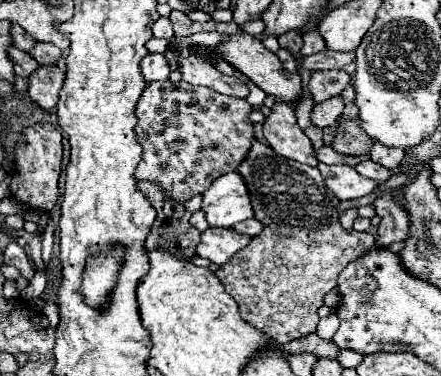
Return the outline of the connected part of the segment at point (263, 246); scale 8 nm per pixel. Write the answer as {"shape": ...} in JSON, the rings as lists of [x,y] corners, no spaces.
{"shape":[[[255,141],[237,171],[243,175],[249,187],[255,217],[265,225],[265,229],[263,233],[253,237],[245,249],[237,251],[233,259],[229,259],[215,275],[225,285],[225,291],[237,301],[241,317],[273,337],[279,345],[285,345],[289,341],[295,341],[297,337],[315,333],[319,323],[317,309],[323,305],[323,297],[337,285],[337,277],[345,269],[345,265],[349,265],[349,261],[355,261],[357,257],[363,257],[375,245],[375,237],[371,233],[341,229],[335,215],[339,199],[333,197],[333,193],[325,187],[317,167],[285,159],[271,147]]]}

